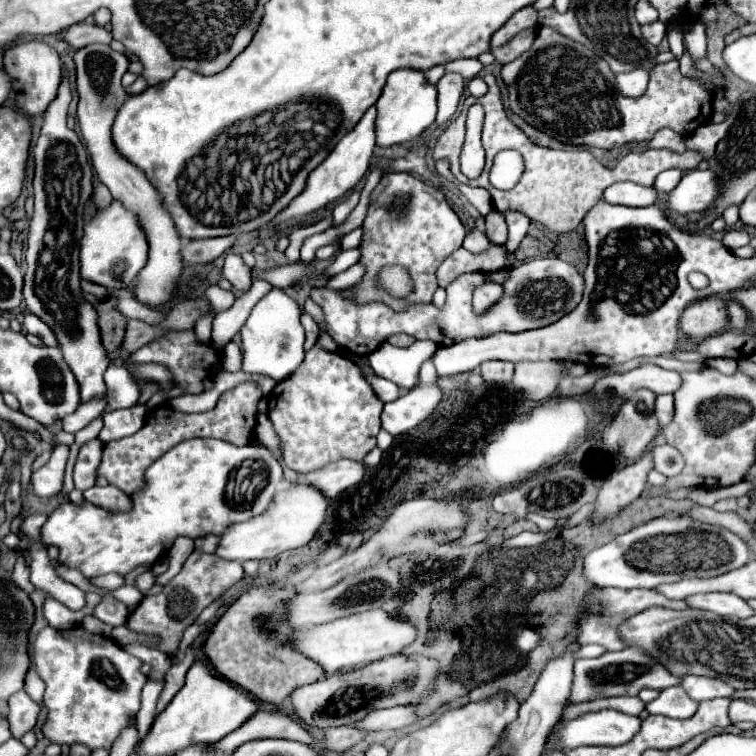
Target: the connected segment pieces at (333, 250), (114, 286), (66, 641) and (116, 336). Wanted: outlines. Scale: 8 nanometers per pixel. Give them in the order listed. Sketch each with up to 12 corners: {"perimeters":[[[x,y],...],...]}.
{"perimeters":[[[333,242],[327,246],[321,246],[315,256],[317,260],[333,258],[341,242]],[[119,200],[83,228],[81,278],[137,282],[149,242]],[[83,626],[43,628],[43,734],[111,748],[141,660]],[[113,300],[95,306],[105,350],[123,344],[125,316]]]}

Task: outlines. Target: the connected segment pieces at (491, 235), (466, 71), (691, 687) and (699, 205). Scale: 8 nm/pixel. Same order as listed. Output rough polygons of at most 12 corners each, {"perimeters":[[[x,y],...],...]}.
{"perimeters":[[[501,212],[485,216],[485,236],[491,244],[505,244],[507,224]],[[477,58],[445,64],[447,72],[475,78],[483,64]],[[683,676],[685,692],[701,702],[731,696],[733,688],[705,676]],[[689,170],[667,208],[681,216],[711,208],[717,182],[711,170]]]}

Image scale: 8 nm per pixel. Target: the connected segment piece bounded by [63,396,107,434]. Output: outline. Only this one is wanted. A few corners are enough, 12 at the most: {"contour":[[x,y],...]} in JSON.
{"contour":[[107,396],[81,402],[63,418],[63,430],[75,434],[107,408]]}

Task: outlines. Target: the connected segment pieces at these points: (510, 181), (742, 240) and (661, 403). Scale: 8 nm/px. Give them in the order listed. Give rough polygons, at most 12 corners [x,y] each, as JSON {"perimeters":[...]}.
{"perimeters":[[[501,150],[489,174],[495,188],[509,190],[523,174],[521,154]],[[729,230],[723,236],[723,244],[729,250],[737,250],[749,244],[745,230]],[[673,396],[655,400],[655,416],[661,426],[673,418]]]}

